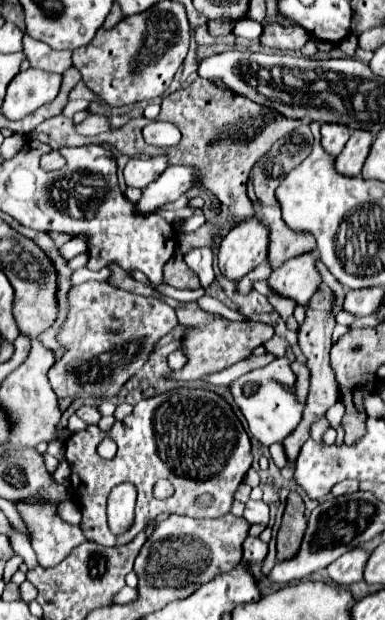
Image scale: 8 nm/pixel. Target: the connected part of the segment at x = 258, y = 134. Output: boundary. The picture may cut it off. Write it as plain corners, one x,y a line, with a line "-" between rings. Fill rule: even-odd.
200,77
194,79
188,87
170,93
168,97
162,99
162,111
158,115
162,121
172,121
180,133
182,141
176,147
154,147
148,145
142,137
144,129
144,119
130,119
122,129
114,129
110,133
102,133
96,137
86,137
80,135
74,129
72,119
66,119
64,115
58,115
50,121
44,121
38,125
34,131
28,133
30,139
42,141
50,145
52,149
60,149
62,145
84,145
84,143
108,143
110,147
116,147
124,155
146,155
146,157
156,157
156,155
166,155
170,157
170,165
190,165
196,167
202,173
204,187
210,189
222,203
222,213
216,219
216,225
202,225
200,229
180,235
178,237
178,249
180,253
188,253
194,247
210,247
212,245
212,229
220,229
220,225
232,221
232,223
242,223
244,219
256,217
254,205
246,193
246,183
250,169
254,163
282,137
292,133
298,125
302,125
302,119
288,119
282,113
258,105
242,95
236,95
232,91
220,89
218,85
210,81
202,81

